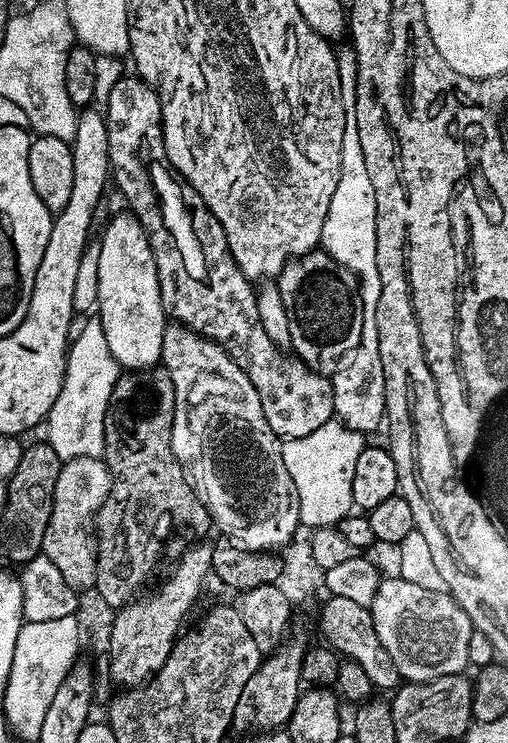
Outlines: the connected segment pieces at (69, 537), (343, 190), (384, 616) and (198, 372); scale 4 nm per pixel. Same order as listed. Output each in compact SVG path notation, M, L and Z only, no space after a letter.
M98 456L74 458L61 463L58 483L54 486L54 506L46 526L42 554L58 566L62 578L77 590L96 587L96 537L94 521L102 502L110 494L112 475L107 464Z
M352 114L346 118L346 130L342 134L342 166L338 174L338 186L334 186L334 198L330 198L330 210L324 219L320 244L323 251L346 266L360 281L362 298L362 338L350 359L341 364L331 377L334 390L334 416L350 430L371 434L386 420L384 406L384 371L378 354L378 294L382 294L382 282L378 280L378 258L372 244L372 184L368 184L366 158L362 158L362 142L358 142L358 122Z
M384 578L370 611L378 640L386 646L405 681L425 684L443 676L459 676L469 667L470 634L474 629L466 610L451 594L422 590L422 586L399 578Z
M169 323L164 330L162 338L162 354L160 355L162 366L170 374L170 382L174 382L174 426L172 427L172 449L176 455L176 461L184 468L184 474L192 485L194 494L199 500L204 501L208 507L208 515L211 523L216 524L225 532L231 543L241 547L249 548L252 552L270 552L280 550L283 544L288 544L295 534L296 528L301 527L300 503L298 502L298 490L294 490L294 478L290 478L290 470L286 470L286 462L282 458L282 440L270 430L270 422L266 422L266 414L262 414L262 402L258 398L258 390L246 378L246 374L236 365L235 360L220 344L200 336L192 328L185 328L182 324Z

